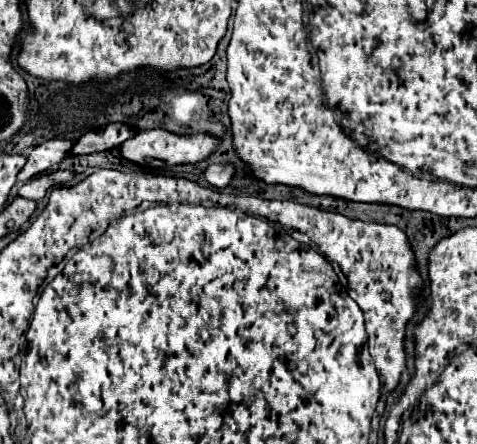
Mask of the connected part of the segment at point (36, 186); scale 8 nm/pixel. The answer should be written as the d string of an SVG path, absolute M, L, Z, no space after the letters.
M55 171L55 173L43 173L33 177L31 181L27 181L21 189L19 189L19 197L25 199L33 199L33 201L41 201L45 197L45 191L59 185L59 183L67 183L73 179L73 171Z

